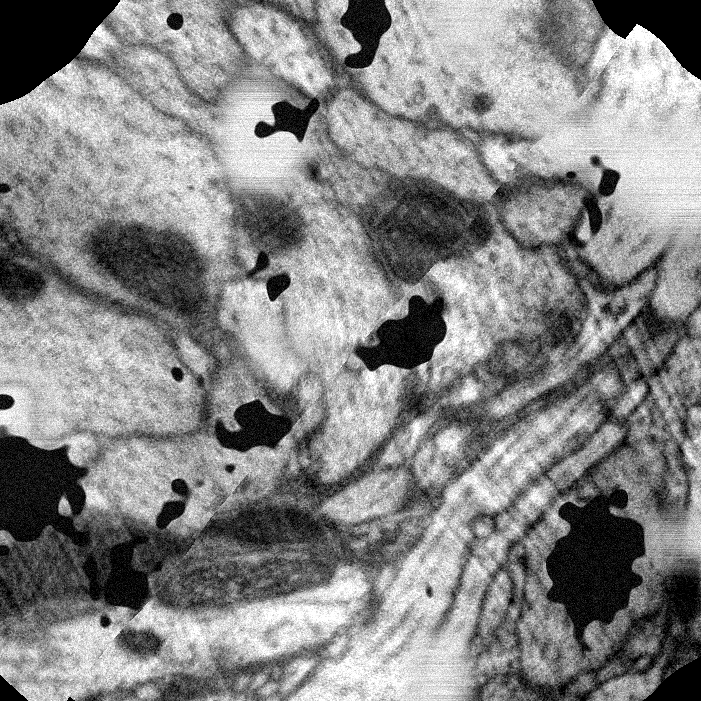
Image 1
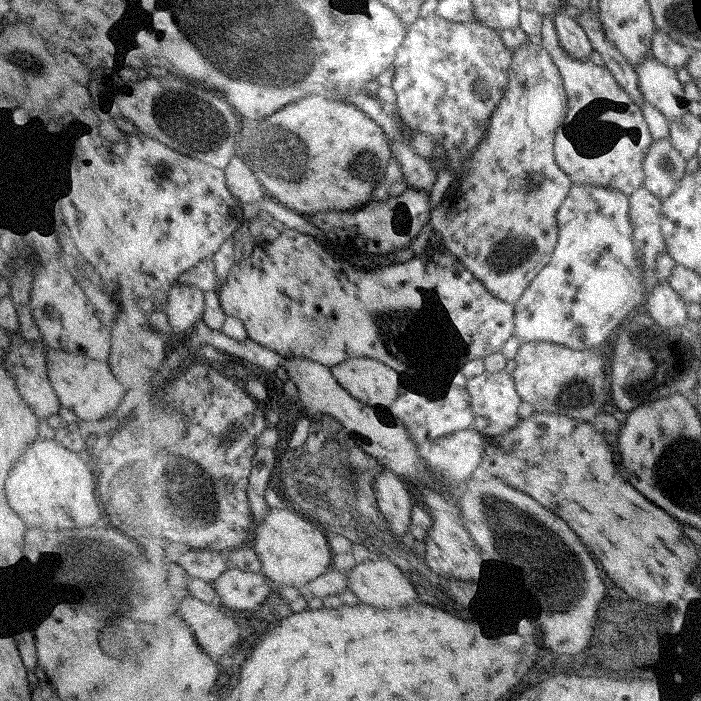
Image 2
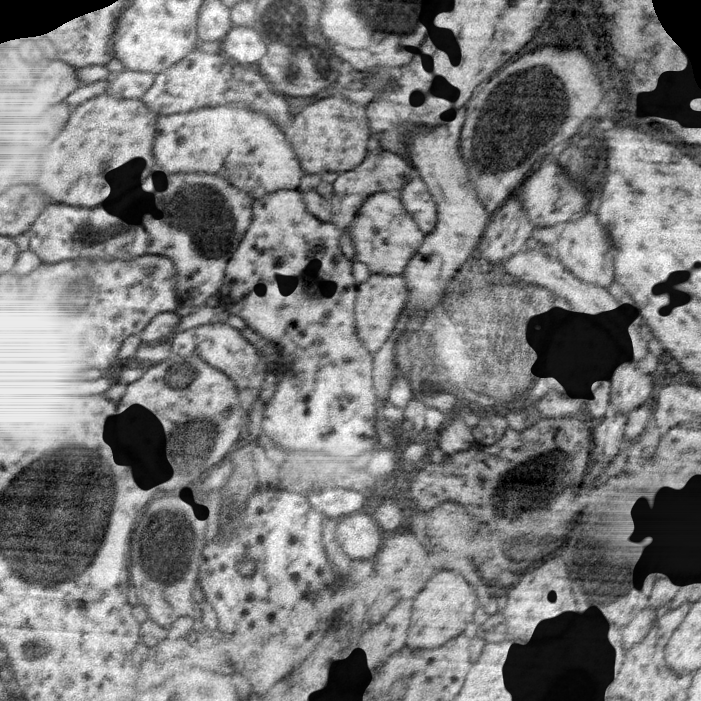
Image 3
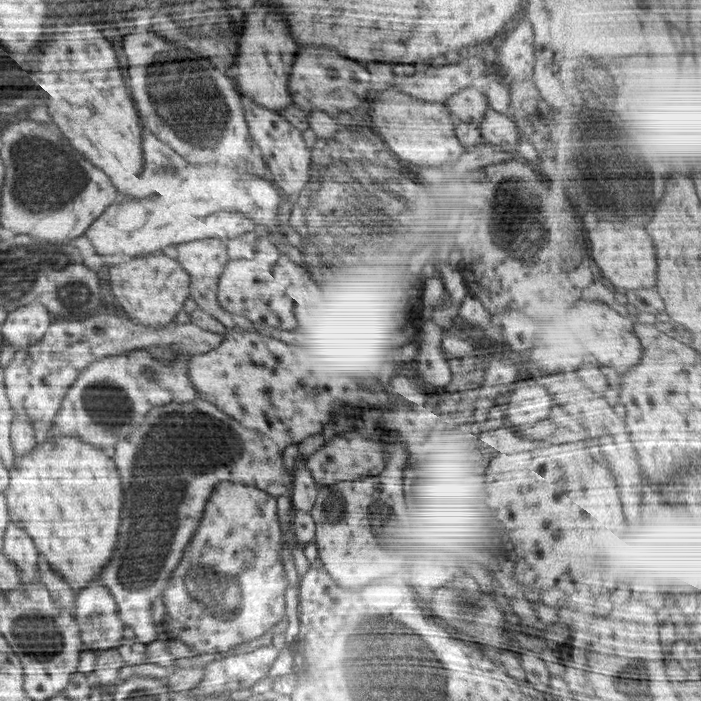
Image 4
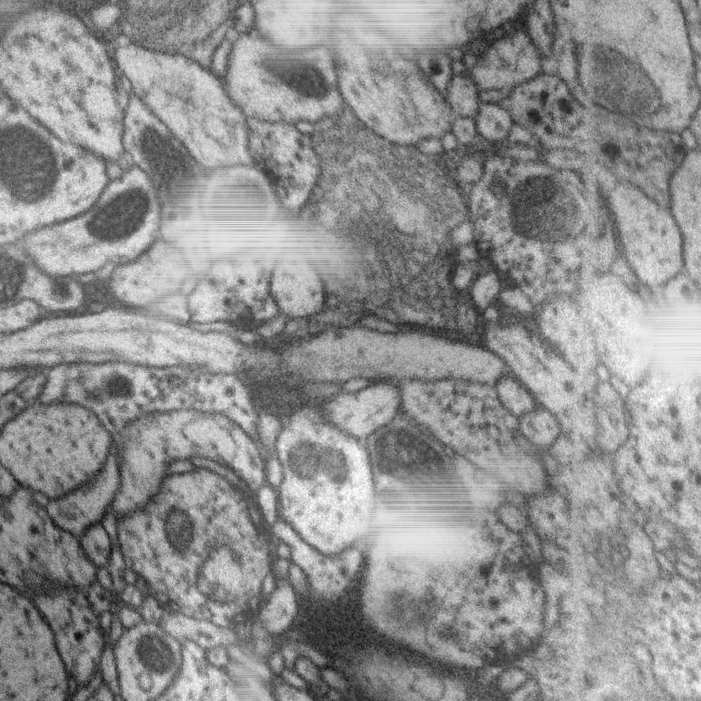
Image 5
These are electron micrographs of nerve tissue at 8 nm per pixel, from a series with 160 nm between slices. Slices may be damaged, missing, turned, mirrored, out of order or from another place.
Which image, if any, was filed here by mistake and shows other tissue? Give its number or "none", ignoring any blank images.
1

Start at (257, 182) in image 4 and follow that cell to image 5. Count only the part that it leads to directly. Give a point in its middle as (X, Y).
(116, 232)

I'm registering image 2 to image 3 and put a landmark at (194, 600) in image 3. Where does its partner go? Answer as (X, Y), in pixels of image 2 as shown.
(134, 128)

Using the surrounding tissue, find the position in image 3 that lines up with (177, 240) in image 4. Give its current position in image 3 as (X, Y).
(393, 137)

